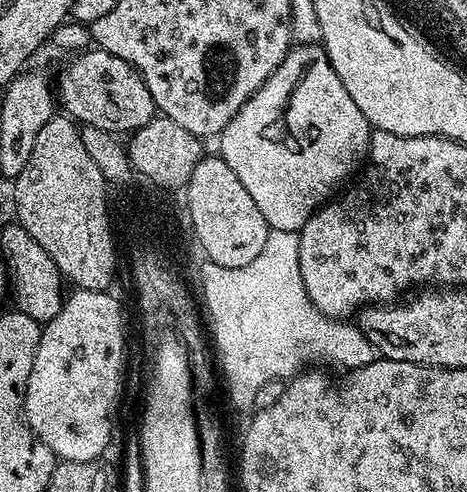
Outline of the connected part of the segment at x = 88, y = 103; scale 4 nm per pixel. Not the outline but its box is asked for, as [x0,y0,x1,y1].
[54,48,158,135]

